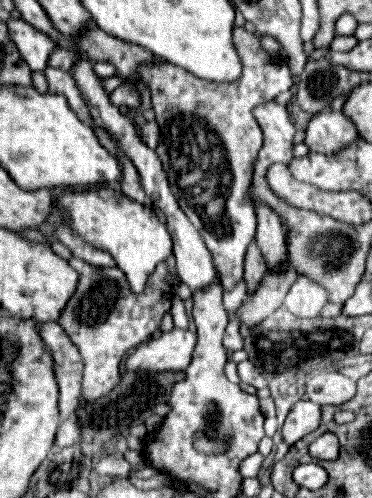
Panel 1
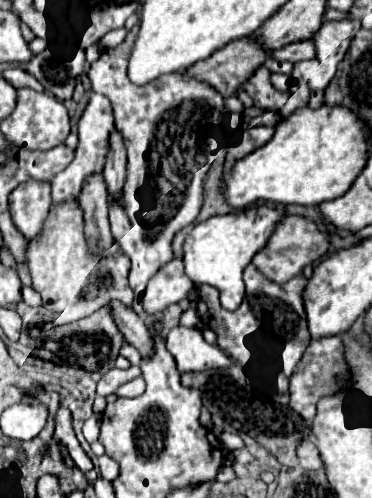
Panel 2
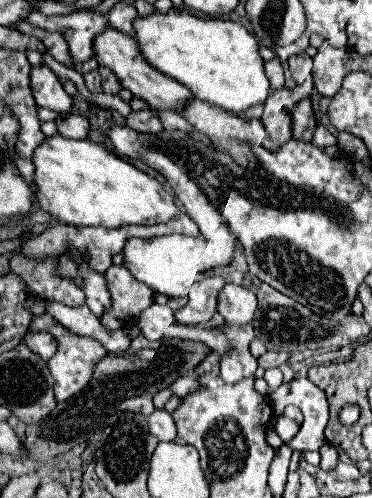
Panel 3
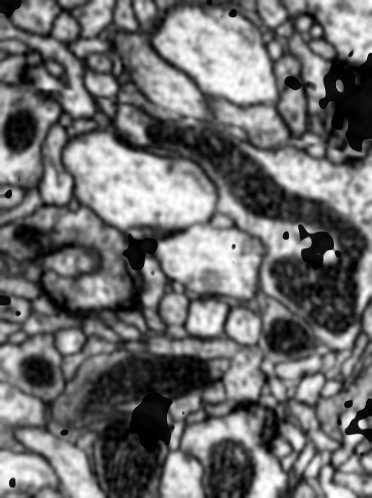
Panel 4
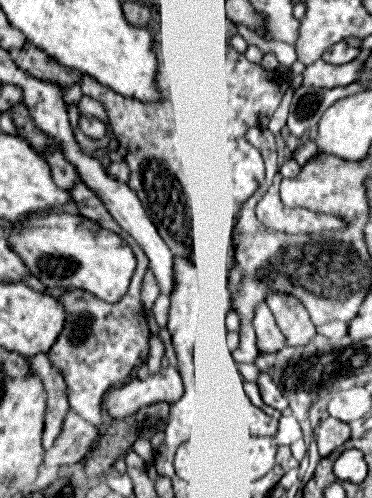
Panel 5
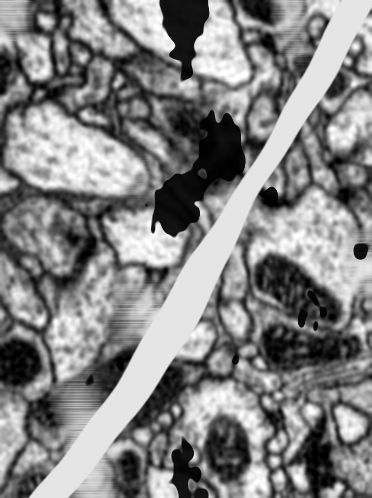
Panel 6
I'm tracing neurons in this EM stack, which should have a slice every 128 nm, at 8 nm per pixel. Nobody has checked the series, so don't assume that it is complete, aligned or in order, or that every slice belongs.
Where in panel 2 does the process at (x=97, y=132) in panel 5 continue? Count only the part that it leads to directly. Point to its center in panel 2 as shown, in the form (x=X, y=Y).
(x=258, y=87)

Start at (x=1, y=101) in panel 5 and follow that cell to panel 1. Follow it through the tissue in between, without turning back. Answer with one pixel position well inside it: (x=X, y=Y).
(x=64, y=60)

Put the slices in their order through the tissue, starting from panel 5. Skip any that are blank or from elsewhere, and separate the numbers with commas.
5, 1, 2, 6, 3, 4

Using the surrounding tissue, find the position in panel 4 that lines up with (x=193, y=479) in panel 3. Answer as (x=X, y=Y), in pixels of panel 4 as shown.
(x=199, y=493)

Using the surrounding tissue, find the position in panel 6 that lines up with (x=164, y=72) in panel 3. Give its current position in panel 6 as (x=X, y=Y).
(x=151, y=48)

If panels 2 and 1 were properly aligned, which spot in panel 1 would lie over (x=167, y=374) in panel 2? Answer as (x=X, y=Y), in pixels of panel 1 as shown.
(x=197, y=366)

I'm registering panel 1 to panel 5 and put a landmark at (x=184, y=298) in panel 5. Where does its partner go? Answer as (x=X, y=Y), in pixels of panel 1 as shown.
(x=208, y=272)

